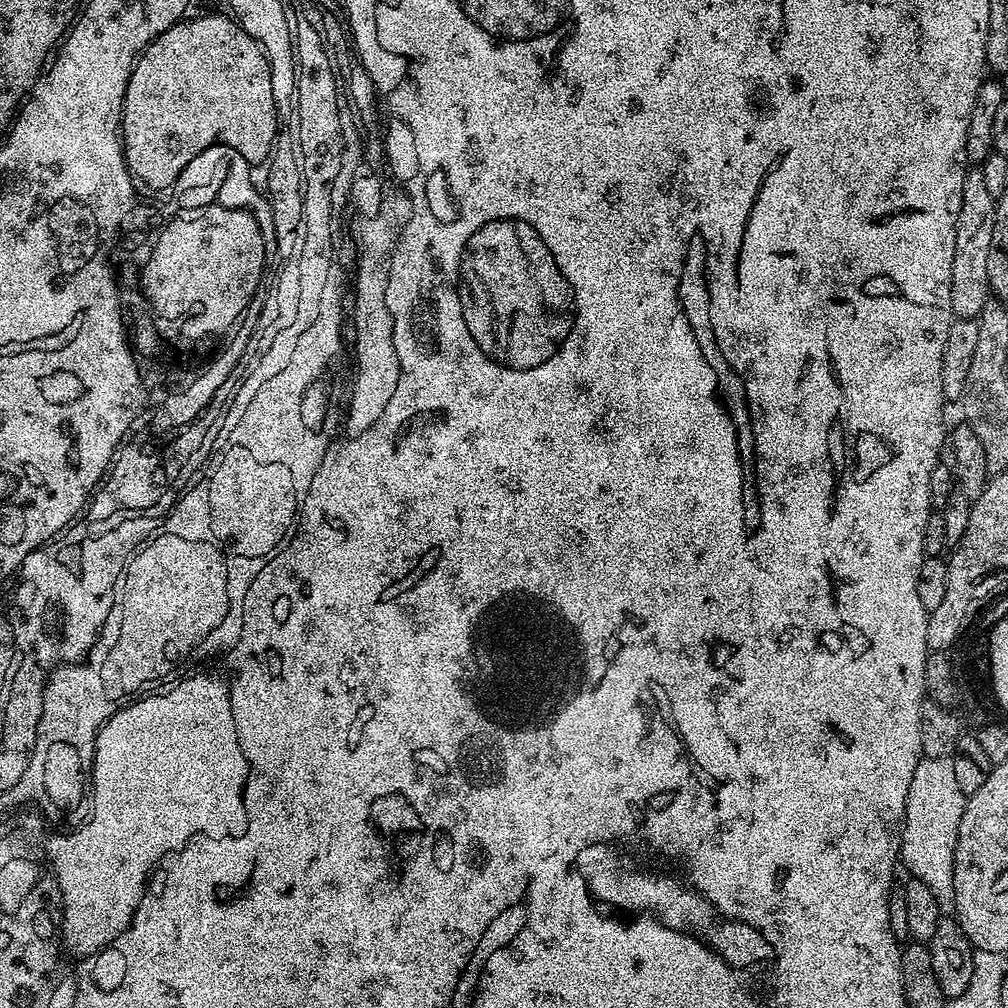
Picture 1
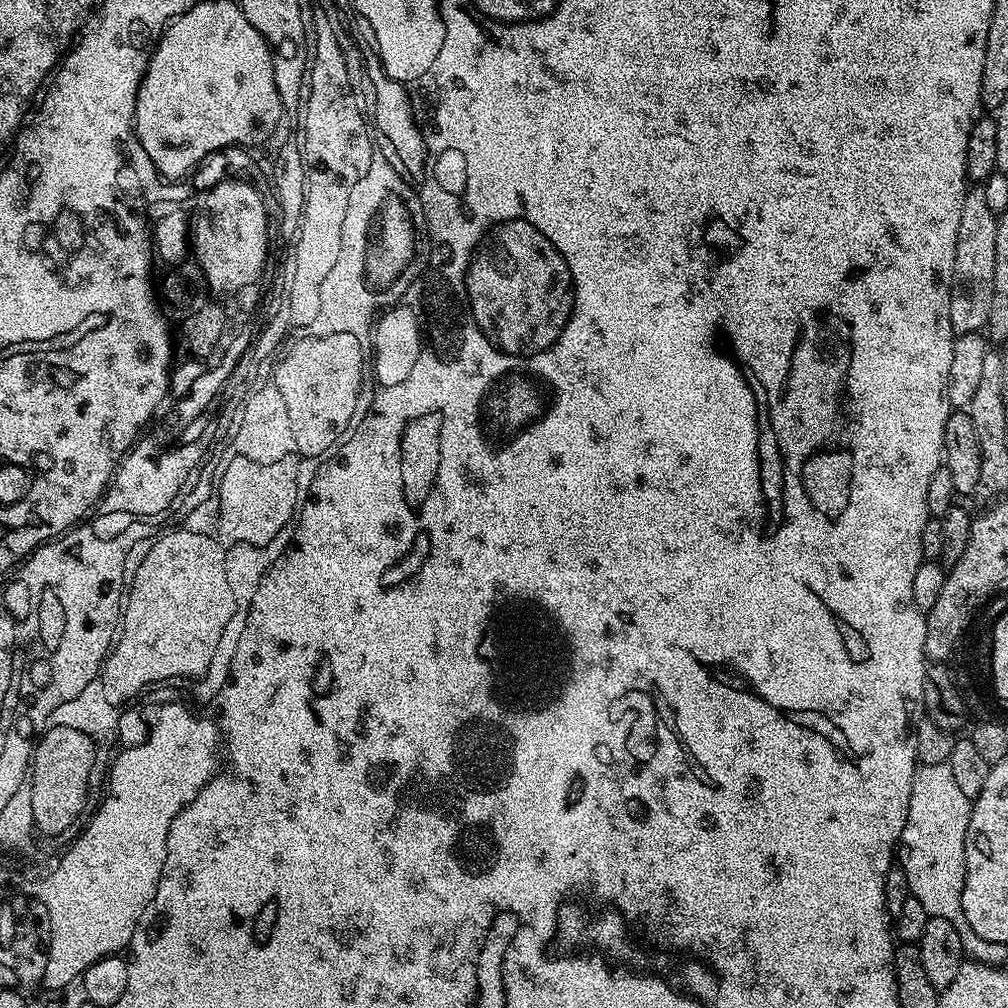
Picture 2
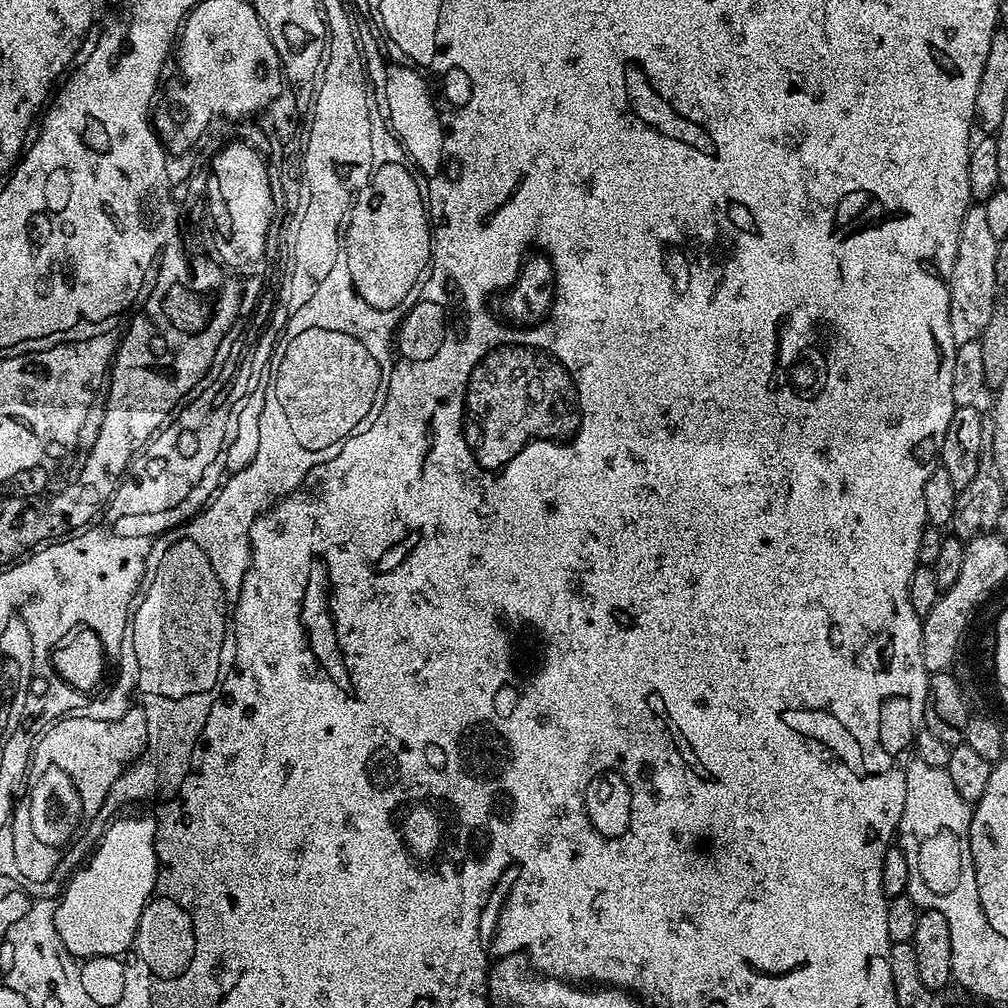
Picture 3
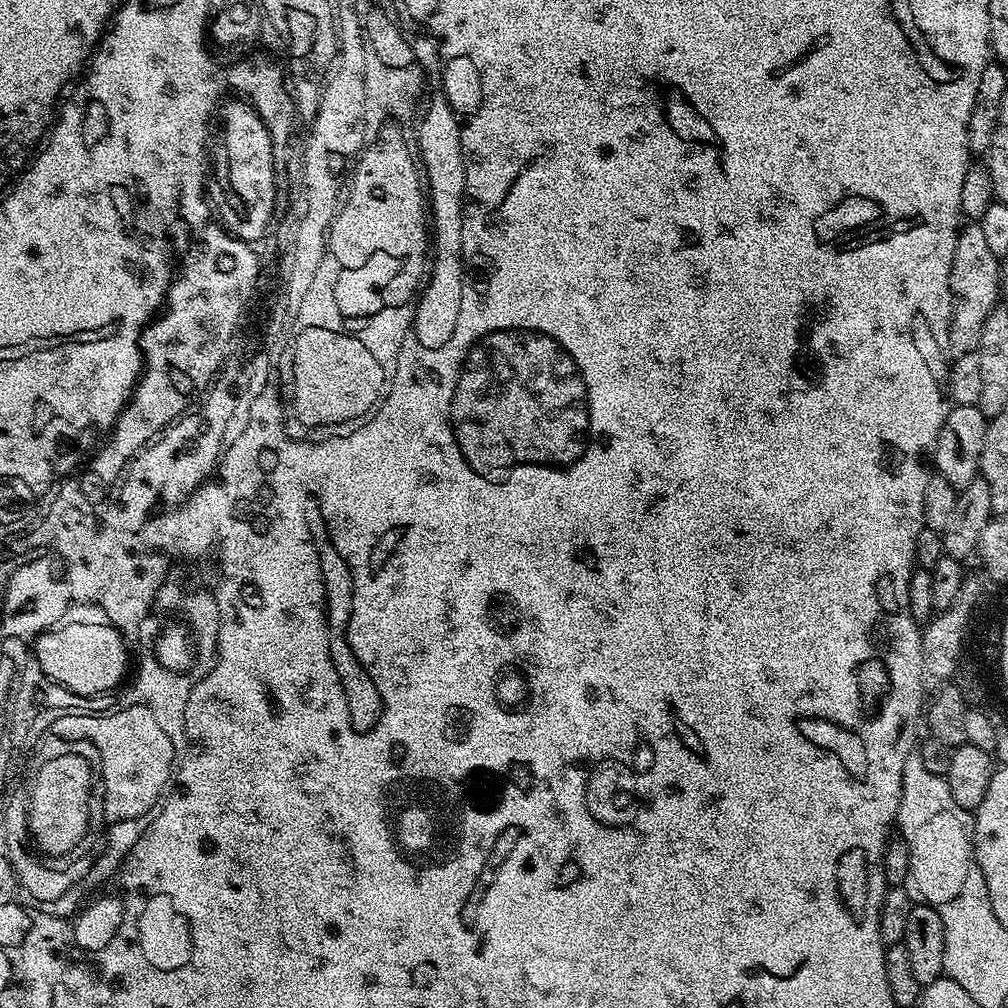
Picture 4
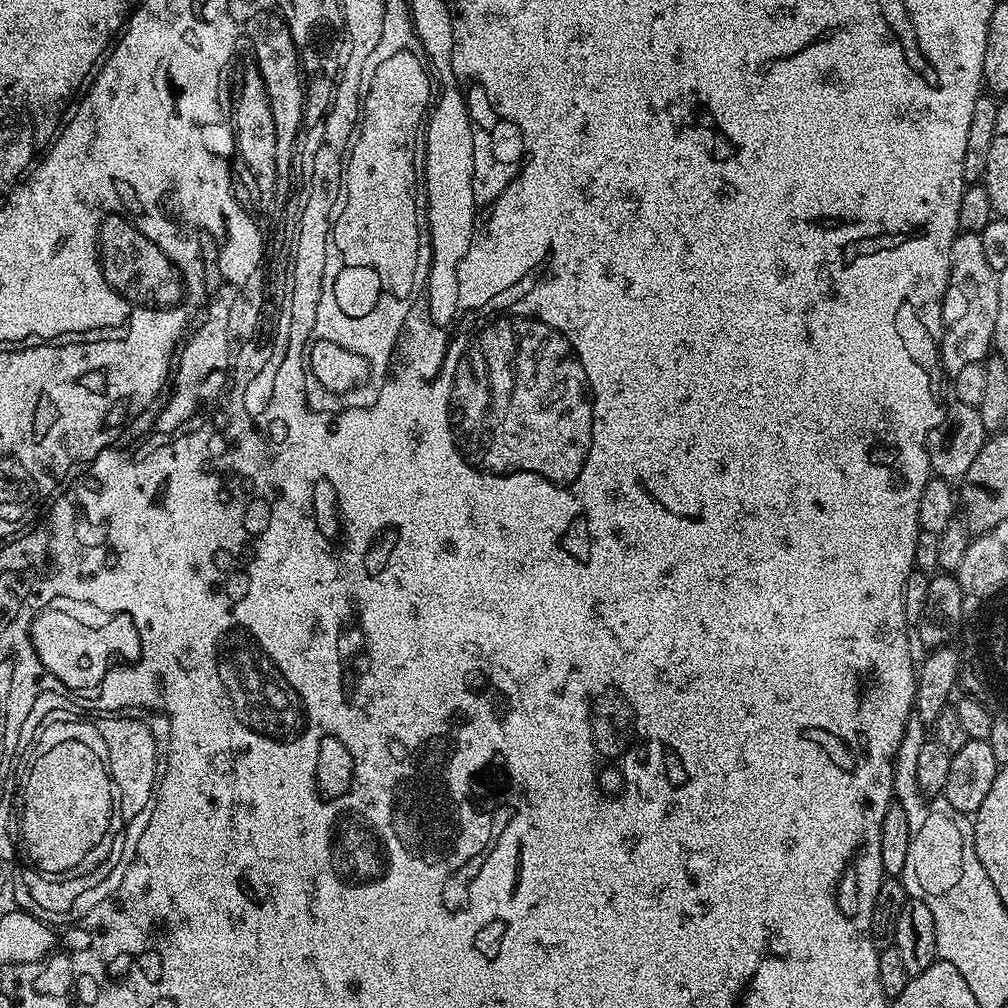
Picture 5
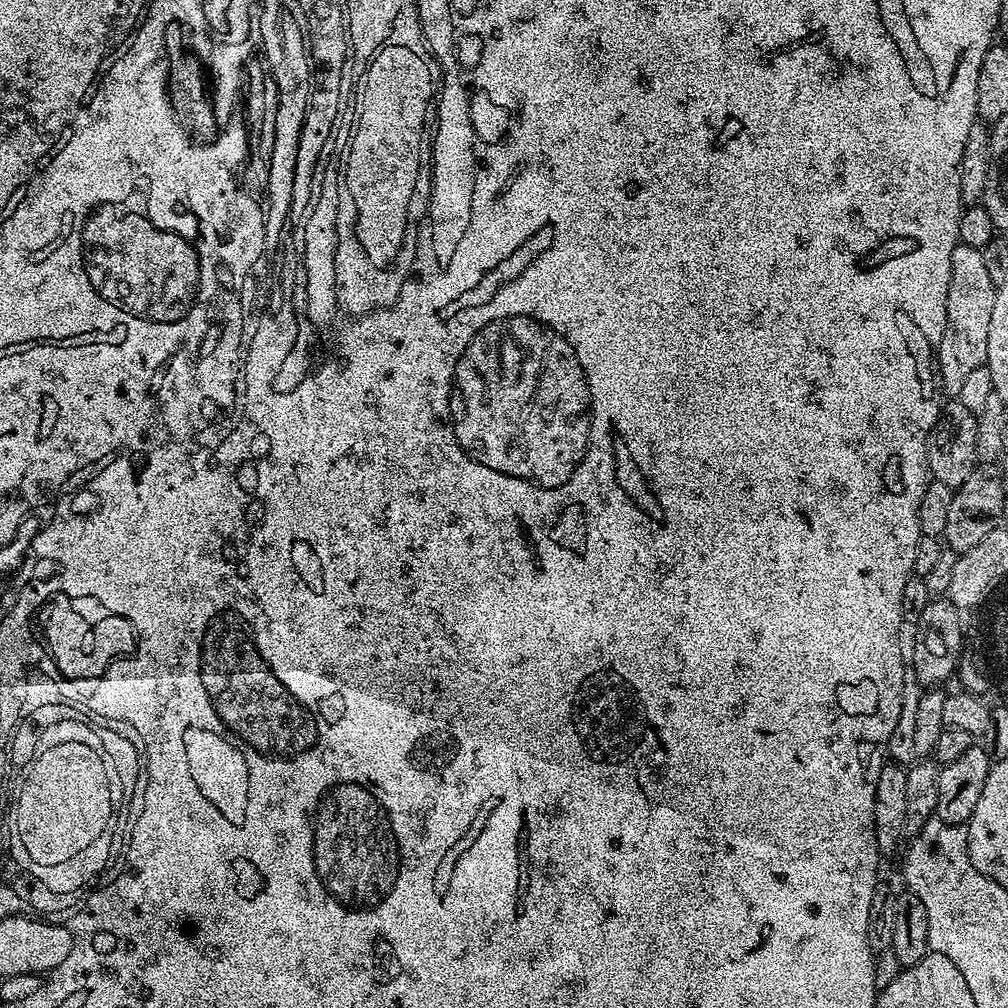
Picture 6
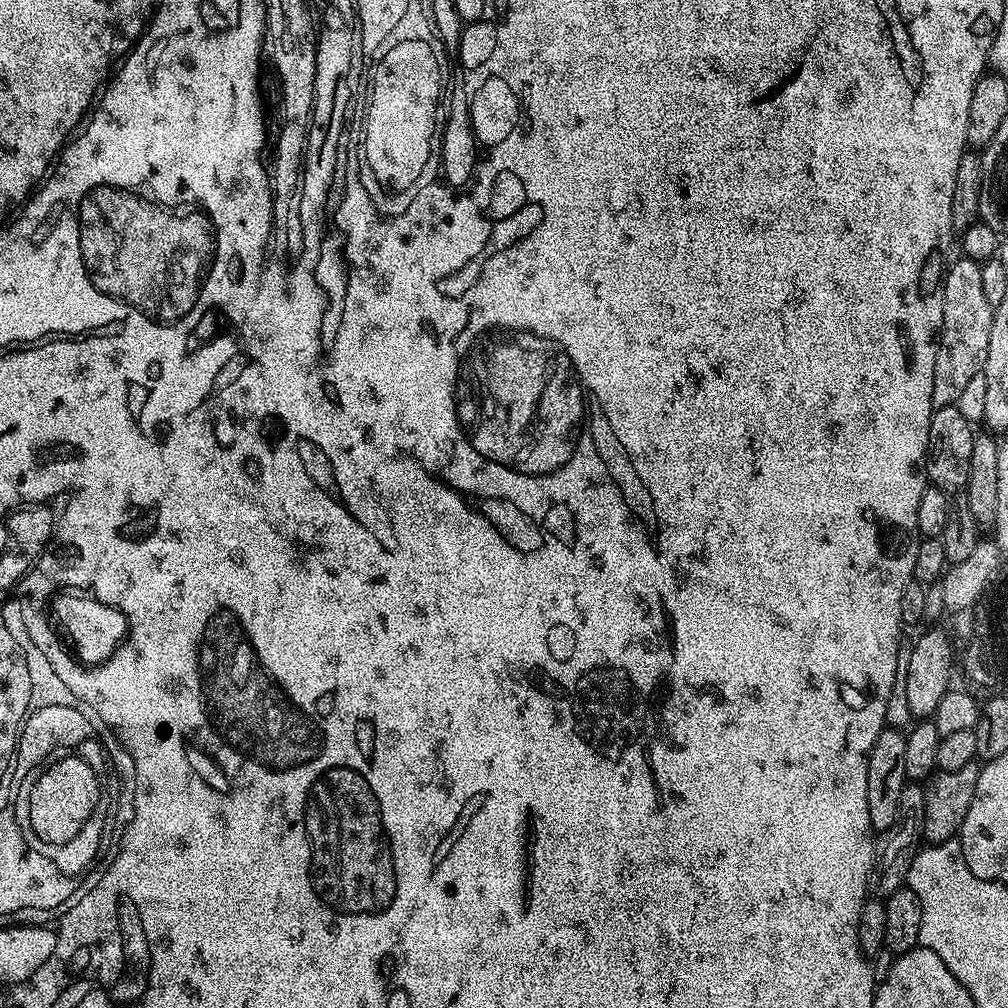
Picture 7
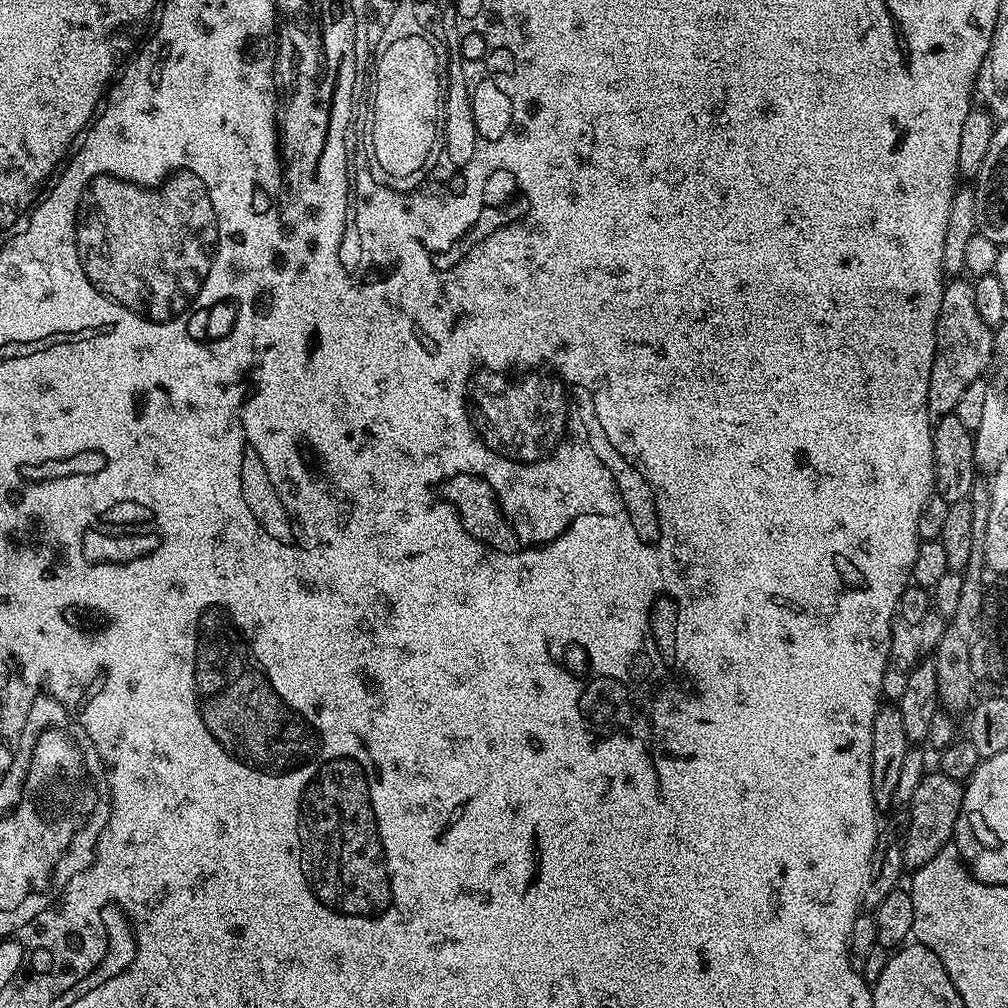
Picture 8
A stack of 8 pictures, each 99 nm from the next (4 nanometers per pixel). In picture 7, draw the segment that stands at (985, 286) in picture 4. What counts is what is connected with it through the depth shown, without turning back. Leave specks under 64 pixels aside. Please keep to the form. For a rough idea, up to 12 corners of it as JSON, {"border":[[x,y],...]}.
{"border":[[975,260],[947,265],[936,408],[984,371],[994,309]]}

